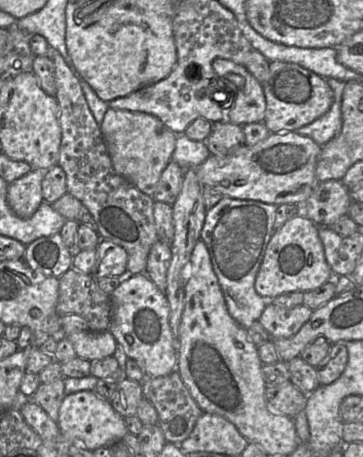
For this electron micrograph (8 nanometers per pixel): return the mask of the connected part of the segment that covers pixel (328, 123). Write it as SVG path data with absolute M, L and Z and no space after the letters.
M333 78L325 79L334 94L330 109L312 123L296 131L299 135L309 137L319 146L336 137L342 129L341 103L346 82Z

